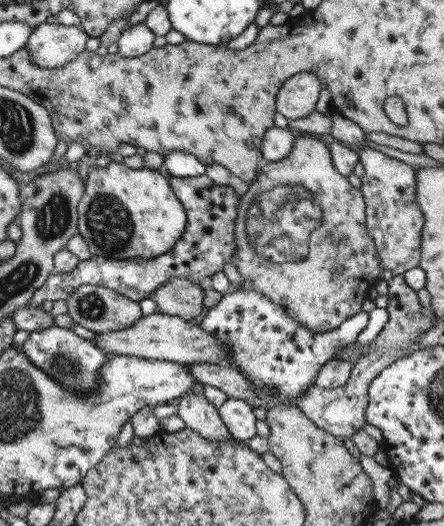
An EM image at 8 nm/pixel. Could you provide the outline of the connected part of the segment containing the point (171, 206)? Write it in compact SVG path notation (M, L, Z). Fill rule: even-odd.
M111 162L104 169L89 169L84 196L78 205L78 218L79 234L88 244L91 255L109 260L158 257L174 247L187 224L186 211L172 191L166 176L162 176L158 170L130 169L123 162Z

